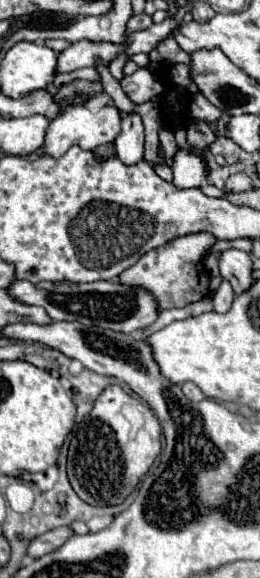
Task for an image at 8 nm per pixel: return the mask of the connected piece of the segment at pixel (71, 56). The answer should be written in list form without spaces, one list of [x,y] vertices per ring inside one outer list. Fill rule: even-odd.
[[[79,41],[69,45],[57,57],[57,73],[71,73],[81,67],[93,67],[95,57],[101,57],[105,63],[111,63],[125,51],[125,45],[93,45],[91,41]]]

